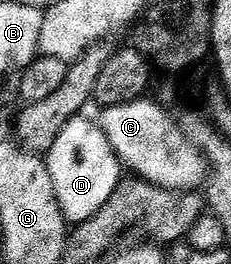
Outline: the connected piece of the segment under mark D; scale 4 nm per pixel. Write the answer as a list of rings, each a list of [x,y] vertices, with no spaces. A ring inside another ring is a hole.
[[[84,115],[72,118],[66,126],[59,131],[54,145],[46,153],[45,163],[48,172],[51,175],[51,184],[54,185],[55,197],[63,211],[64,218],[67,222],[74,225],[84,223],[90,217],[102,209],[102,205],[110,199],[114,189],[121,180],[122,167],[116,154],[107,141],[106,136],[93,122],[88,123]]]

